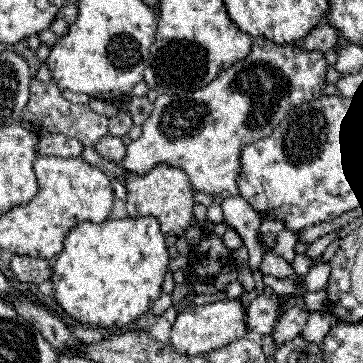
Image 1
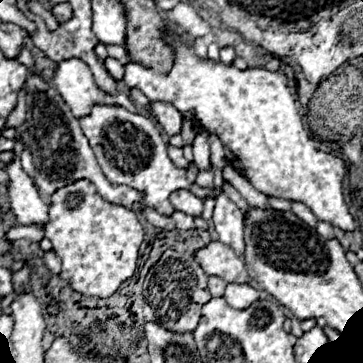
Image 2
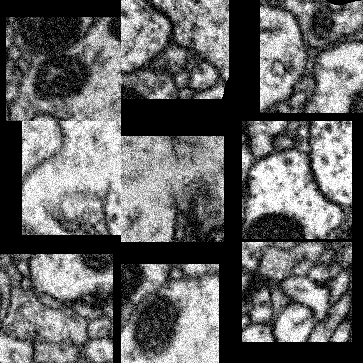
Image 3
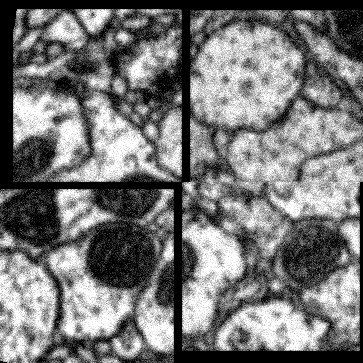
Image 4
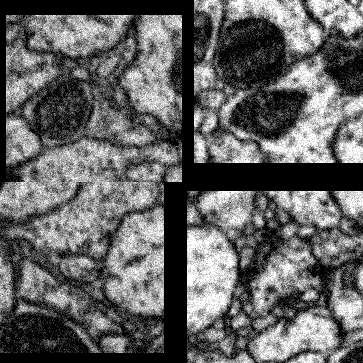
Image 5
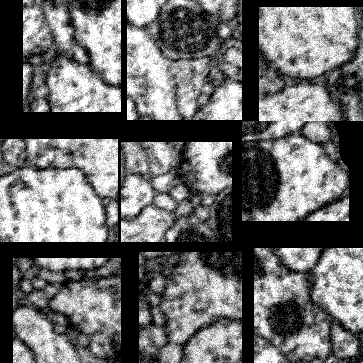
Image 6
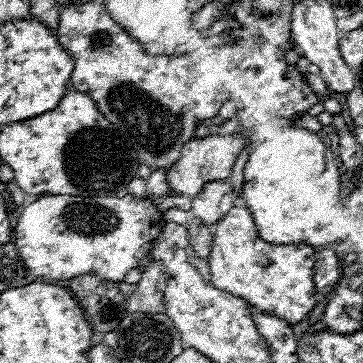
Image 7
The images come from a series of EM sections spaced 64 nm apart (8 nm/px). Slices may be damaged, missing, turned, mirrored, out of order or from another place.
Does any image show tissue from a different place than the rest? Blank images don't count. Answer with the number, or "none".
2

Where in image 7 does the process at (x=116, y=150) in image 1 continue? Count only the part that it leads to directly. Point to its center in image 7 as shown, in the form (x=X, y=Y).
(x=209, y=205)

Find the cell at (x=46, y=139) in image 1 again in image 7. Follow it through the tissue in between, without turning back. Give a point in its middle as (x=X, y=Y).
(x=200, y=236)

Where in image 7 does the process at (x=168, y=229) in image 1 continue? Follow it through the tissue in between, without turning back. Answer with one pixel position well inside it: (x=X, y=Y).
(x=205, y=158)

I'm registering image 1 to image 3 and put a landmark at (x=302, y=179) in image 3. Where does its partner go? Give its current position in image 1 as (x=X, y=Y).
(x=215, y=4)

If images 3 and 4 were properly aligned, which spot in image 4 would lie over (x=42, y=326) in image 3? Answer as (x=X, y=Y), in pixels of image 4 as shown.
(x=257, y=211)

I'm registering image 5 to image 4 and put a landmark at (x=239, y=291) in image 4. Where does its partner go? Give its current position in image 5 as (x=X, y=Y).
(x=120, y=58)

